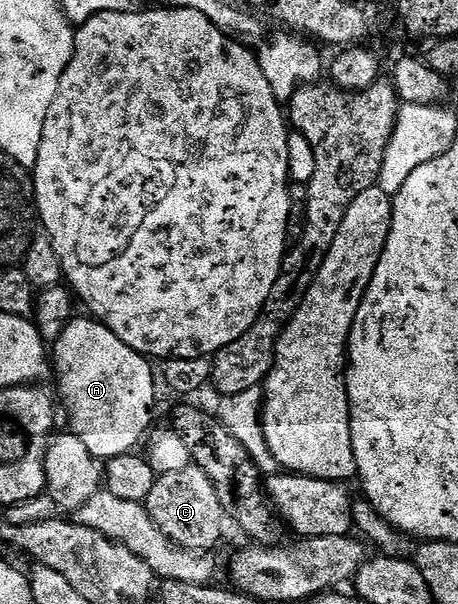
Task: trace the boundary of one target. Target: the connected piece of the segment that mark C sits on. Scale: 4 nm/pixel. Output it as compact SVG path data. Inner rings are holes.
M196 466L159 474L144 506L162 533L183 549L213 552L212 549L224 533L226 514L218 497L217 487L210 477Z

